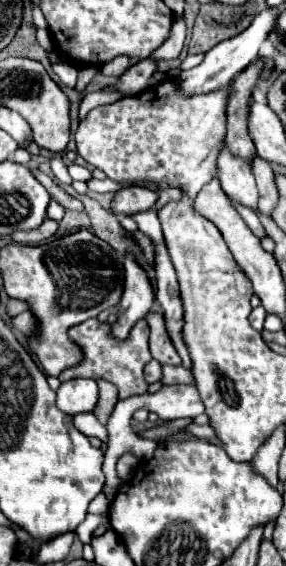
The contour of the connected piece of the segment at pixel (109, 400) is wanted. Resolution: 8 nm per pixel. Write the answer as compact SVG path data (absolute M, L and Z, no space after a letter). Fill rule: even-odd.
M97 380L97 384L99 384L99 406L95 408L95 412L97 412L97 416L103 416L103 418L99 418L99 422L103 426L107 426L111 410L117 404L117 390L111 382L105 382L105 380Z

